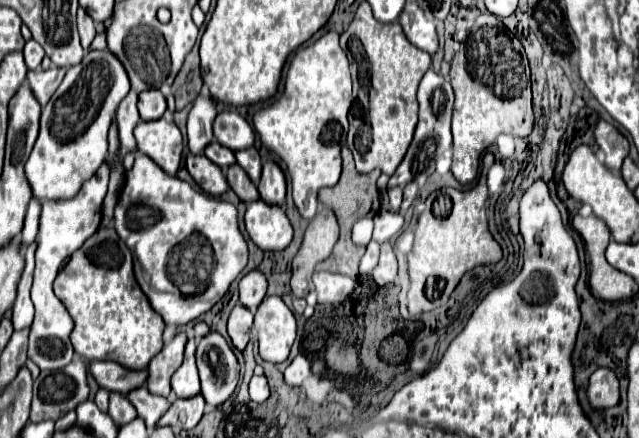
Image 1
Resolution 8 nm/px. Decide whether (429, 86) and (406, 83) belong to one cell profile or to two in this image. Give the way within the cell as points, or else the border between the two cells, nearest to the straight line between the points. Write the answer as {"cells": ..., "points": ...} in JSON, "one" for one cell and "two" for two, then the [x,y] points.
{"cells":"two","points":[[400,163],[407,153],[418,122],[417,90],[419,80],[422,80],[424,73],[431,68]]}

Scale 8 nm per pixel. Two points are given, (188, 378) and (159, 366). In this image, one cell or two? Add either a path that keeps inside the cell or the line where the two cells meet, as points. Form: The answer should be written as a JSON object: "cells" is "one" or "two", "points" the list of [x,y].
{"cells":"two","points":[[172,395],[171,378],[172,375],[174,375],[174,373],[180,368],[180,365],[182,364],[188,335]]}

